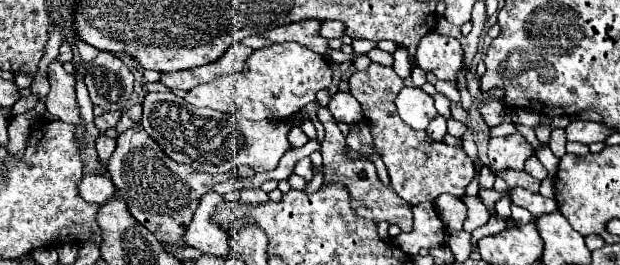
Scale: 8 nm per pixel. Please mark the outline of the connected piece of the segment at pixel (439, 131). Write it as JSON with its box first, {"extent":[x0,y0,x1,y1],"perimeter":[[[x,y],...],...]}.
{"extent":[426,115,446,141],"perimeter":[[[438,115],[430,125],[428,125],[428,129],[426,129],[426,133],[434,139],[434,141],[444,141],[444,137],[446,137],[446,117],[442,117],[442,115]]]}

